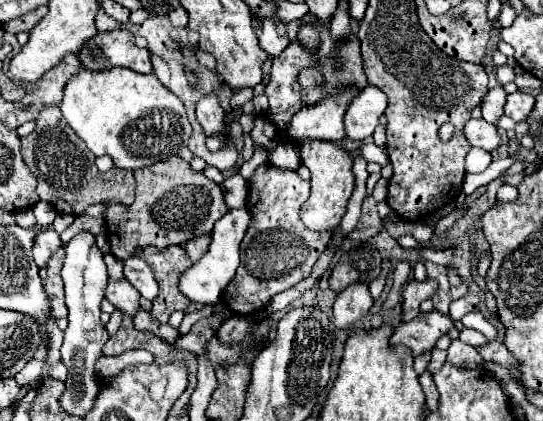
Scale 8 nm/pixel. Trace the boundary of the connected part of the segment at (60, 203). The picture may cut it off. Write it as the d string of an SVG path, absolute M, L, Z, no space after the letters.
M46 106L36 118L36 128L30 136L22 138L22 158L24 164L30 168L30 172L38 180L38 196L50 204L62 214L78 216L88 206L100 204L104 200L118 202L124 206L130 206L134 200L134 174L128 170L112 168L106 174L102 174L96 164L92 152L88 152L86 144L64 124L64 116L60 116L58 106Z

